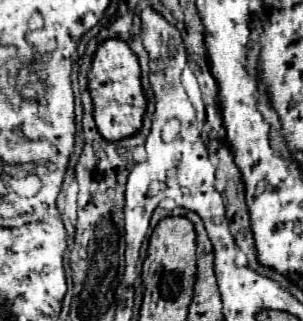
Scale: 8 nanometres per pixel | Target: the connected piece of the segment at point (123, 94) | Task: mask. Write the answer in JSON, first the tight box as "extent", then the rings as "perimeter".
{"extent":[89,38,147,142],"perimeter":[[[111,38],[99,44],[89,70],[89,92],[95,106],[97,130],[103,138],[115,142],[119,138],[129,138],[141,130],[143,116],[147,110],[147,98],[141,86],[139,60],[135,52],[127,46],[127,42]]]}

